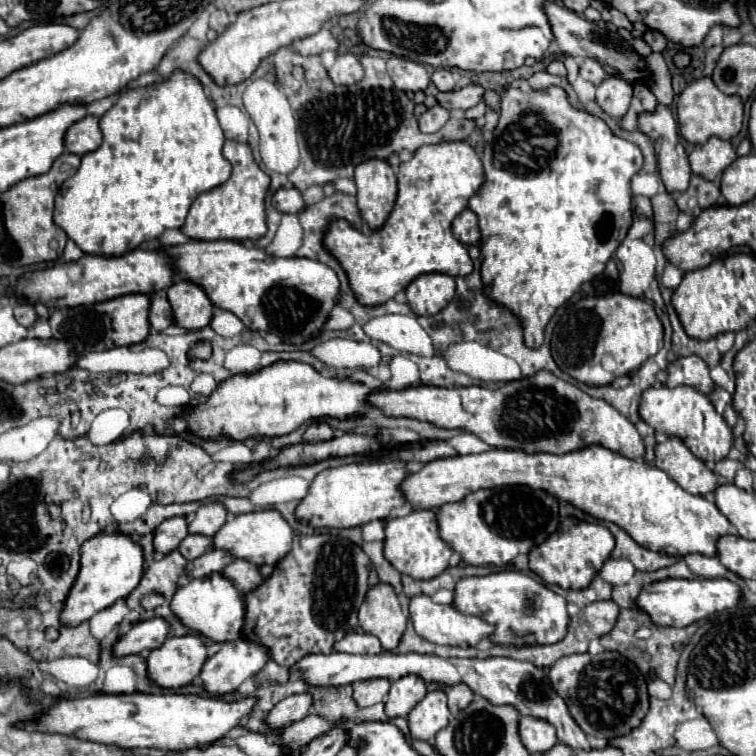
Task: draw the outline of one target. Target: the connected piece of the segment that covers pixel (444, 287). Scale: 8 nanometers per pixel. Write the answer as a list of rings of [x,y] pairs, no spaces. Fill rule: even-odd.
[[[426,273],[406,287],[406,297],[416,315],[436,315],[452,301],[454,291],[454,277],[444,273]]]

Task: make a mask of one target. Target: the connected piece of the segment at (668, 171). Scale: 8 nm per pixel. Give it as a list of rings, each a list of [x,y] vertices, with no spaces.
[[[658,103],[652,113],[648,111],[640,113],[636,129],[646,137],[652,137],[652,141],[656,141],[660,177],[666,189],[670,193],[672,191],[682,193],[688,187],[692,171],[688,165],[688,155],[678,139],[678,129],[672,109]]]

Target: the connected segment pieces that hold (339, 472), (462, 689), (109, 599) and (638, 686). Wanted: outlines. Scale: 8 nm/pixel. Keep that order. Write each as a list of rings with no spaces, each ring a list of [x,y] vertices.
[[[370,461],[370,463],[350,463],[318,473],[308,489],[308,495],[300,501],[294,511],[298,521],[308,521],[312,527],[346,529],[360,527],[374,519],[386,519],[394,507],[406,503],[400,483],[406,477],[404,463],[400,461]]]
[[[464,683],[444,687],[444,693],[448,697],[448,709],[450,709],[452,717],[456,717],[462,709],[466,709],[470,705],[470,701],[474,699],[474,693]]]
[[[110,533],[110,535],[96,535],[84,541],[80,549],[80,573],[76,577],[76,585],[72,585],[68,593],[68,601],[64,601],[60,621],[64,621],[64,625],[68,627],[76,627],[88,621],[94,613],[114,605],[118,599],[128,597],[128,593],[140,583],[142,573],[144,573],[142,549],[126,535]]]
[[[614,651],[568,655],[548,669],[548,679],[586,735],[616,739],[636,729],[648,713],[648,691],[640,669]]]

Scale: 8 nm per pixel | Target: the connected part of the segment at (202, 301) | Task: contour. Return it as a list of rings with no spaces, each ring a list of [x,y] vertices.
[[[176,279],[168,287],[168,303],[172,307],[174,325],[182,329],[202,329],[210,323],[214,305],[208,295],[194,283]]]

